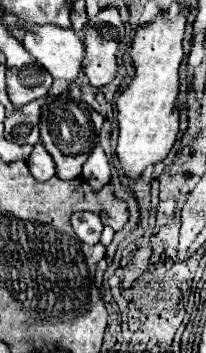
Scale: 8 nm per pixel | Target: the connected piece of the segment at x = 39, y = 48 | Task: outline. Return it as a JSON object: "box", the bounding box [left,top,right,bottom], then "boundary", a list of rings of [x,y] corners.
{"box":[24,25,84,83],"boundary":[[[40,25],[40,27],[28,27],[32,31],[24,37],[24,49],[54,77],[62,79],[66,83],[76,81],[78,73],[82,71],[82,59],[84,59],[84,43],[80,35],[74,29],[62,29],[58,25]]]}

